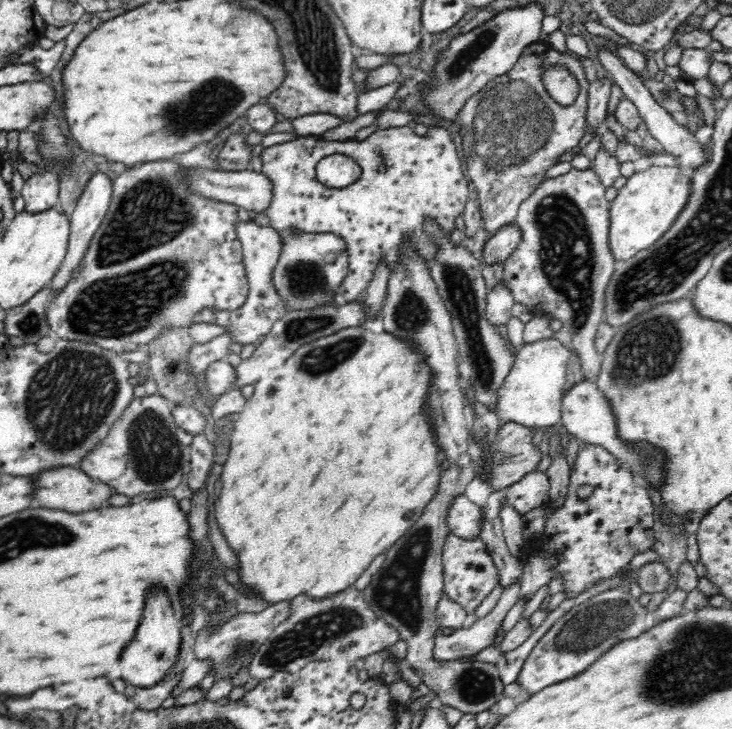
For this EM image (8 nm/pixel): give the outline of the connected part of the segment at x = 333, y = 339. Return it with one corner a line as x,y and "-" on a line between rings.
351,327
330,336
323,336
299,346
282,364
271,373
260,377
253,385
254,391
246,399
242,412
233,423
230,434
228,456
222,464
222,472
213,477
210,484
214,498
214,512
220,532
224,534
228,548
236,554
236,574
242,586
250,590
252,596
266,604
289,602
294,597
308,596
310,600
324,600
354,585
360,574
382,550
392,546
403,536
422,514
428,501
437,491
439,465
443,456
437,450
433,439
433,429
428,430
426,418
420,414
420,404
428,386
428,370
418,364
420,354
413,346
407,346
393,335
374,334
370,330

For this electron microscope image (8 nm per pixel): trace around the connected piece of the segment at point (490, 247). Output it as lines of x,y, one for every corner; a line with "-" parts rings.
506,226
486,239
482,248
482,266
502,264
520,242
518,227

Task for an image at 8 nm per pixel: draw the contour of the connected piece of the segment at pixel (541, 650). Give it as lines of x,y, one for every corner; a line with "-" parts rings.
624,588
601,591
574,605
555,621
530,651
515,682
526,694
540,693
548,686
581,674
617,642
636,638
646,631
652,622
653,619
642,606
642,602
632,597

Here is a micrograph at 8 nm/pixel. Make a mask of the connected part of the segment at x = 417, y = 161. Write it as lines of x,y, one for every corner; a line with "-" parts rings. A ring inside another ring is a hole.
408,125
376,129
363,140
328,140
323,135
303,135
291,141
263,148
259,154
260,172
269,178
272,188
272,200
264,210
269,226
274,231
288,229
309,234
330,233
343,240
348,255
348,272
338,294
343,302
360,300
368,290
376,270
386,265
390,273
403,264
405,252
402,244
409,240
411,249
430,268
440,253
440,245
427,233
425,225
438,223
438,229
445,236
455,231
455,222
463,217
468,198
467,182
462,172
462,162
458,158
456,146
450,134
441,127
429,129
427,137
416,135
-
332,154
343,154
352,159
361,169
358,178
343,187
328,187
320,182
316,175
316,165
322,158

